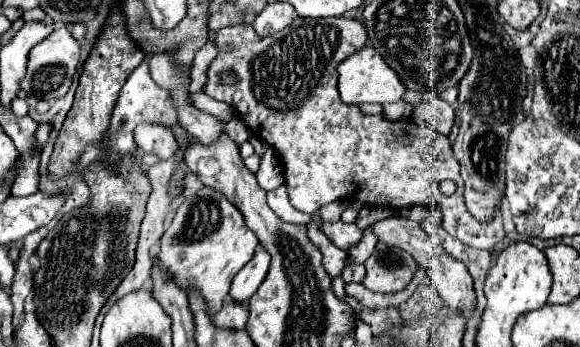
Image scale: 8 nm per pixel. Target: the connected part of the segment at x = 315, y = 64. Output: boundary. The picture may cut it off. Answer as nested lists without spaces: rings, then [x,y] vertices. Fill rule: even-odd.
[[[296,17],[286,29],[260,37],[252,25],[242,23],[234,27],[224,27],[218,31],[218,43],[222,47],[232,47],[228,51],[222,51],[216,61],[208,69],[208,79],[202,87],[206,95],[210,95],[216,101],[222,101],[236,109],[238,117],[246,123],[246,127],[264,139],[268,145],[272,145],[282,161],[284,161],[284,175],[288,185],[290,203],[304,213],[316,213],[322,205],[332,203],[336,199],[354,199],[370,205],[386,205],[386,207],[410,207],[404,203],[416,203],[422,207],[428,207],[432,203],[444,203],[442,215],[444,215],[444,229],[460,239],[462,243],[474,247],[474,249],[486,249],[492,251],[502,239],[504,239],[504,227],[502,217],[496,215],[488,225],[482,225],[472,219],[464,205],[464,187],[460,177],[458,161],[452,153],[450,141],[436,133],[434,129],[426,129],[416,125],[412,119],[404,121],[388,121],[382,115],[364,115],[358,105],[346,105],[340,101],[338,89],[336,89],[336,67],[340,61],[344,61],[354,51],[362,49],[366,43],[366,29],[356,19],[344,19],[344,17],[322,17],[322,19],[304,19]],[[232,69],[238,75],[238,83],[234,87],[220,87],[218,73]],[[452,179],[456,183],[456,191],[450,197],[442,199],[440,193],[440,181]]]

